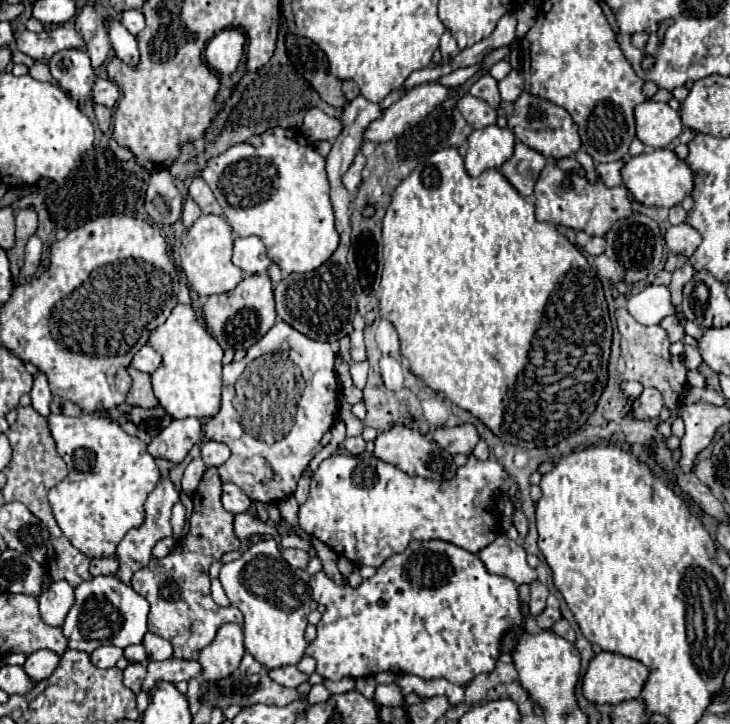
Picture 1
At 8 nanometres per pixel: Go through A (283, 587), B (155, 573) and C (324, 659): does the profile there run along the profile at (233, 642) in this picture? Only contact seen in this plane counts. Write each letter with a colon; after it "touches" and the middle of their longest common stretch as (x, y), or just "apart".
A: touches (243, 639)
B: touches (215, 635)
C: apart

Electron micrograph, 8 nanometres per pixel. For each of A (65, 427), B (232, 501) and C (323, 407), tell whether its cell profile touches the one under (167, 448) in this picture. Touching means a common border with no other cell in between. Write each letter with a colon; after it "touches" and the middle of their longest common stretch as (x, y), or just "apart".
A: touches (150, 453)
B: apart
C: touches (202, 431)

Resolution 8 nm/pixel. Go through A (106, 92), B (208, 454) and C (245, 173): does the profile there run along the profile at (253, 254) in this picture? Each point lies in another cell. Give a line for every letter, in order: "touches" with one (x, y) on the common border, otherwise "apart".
A: apart
B: apart
C: touches (262, 243)

